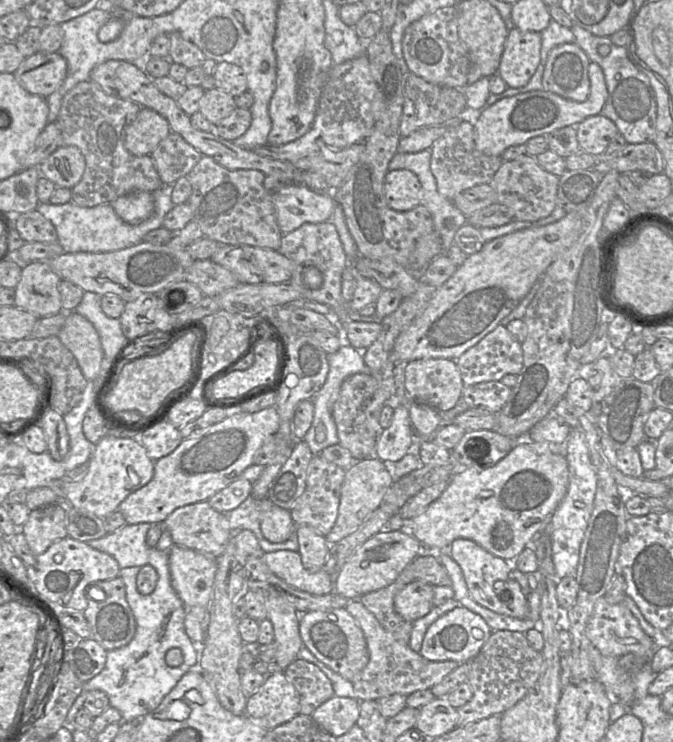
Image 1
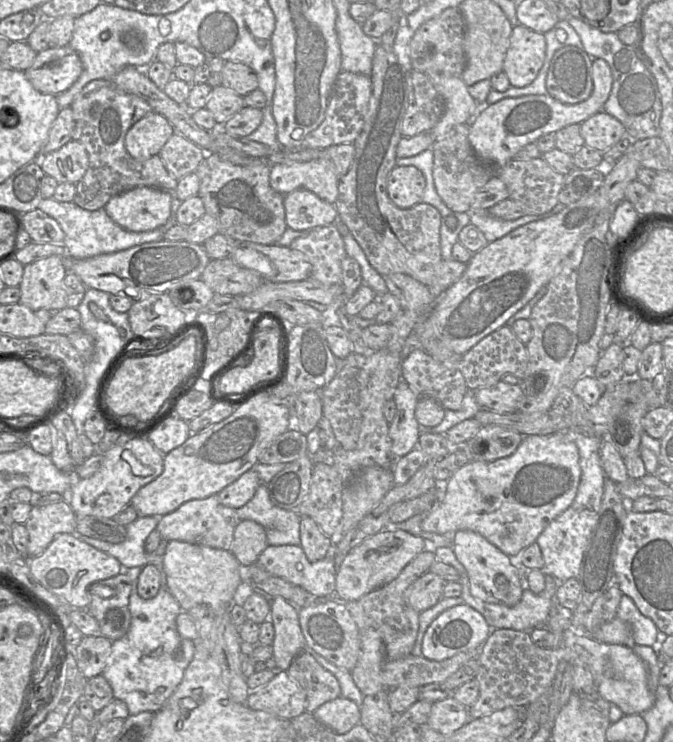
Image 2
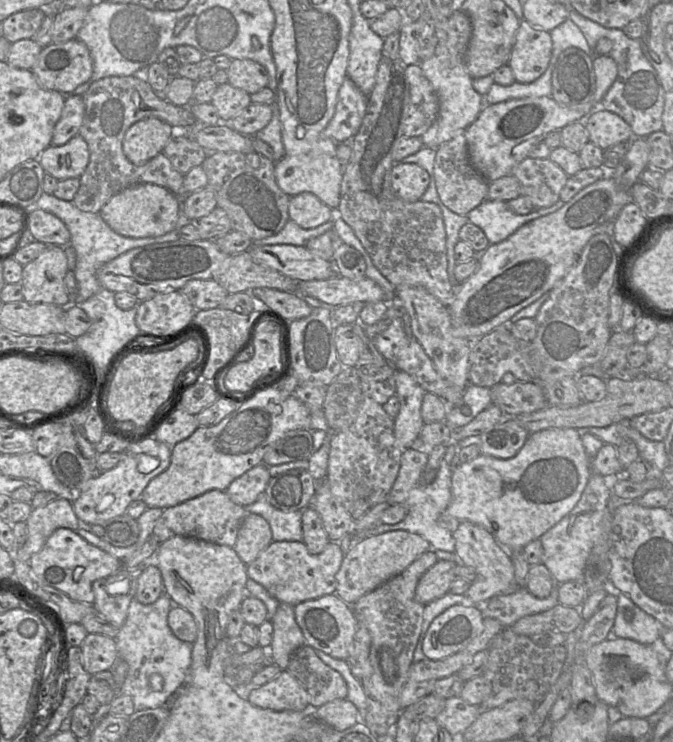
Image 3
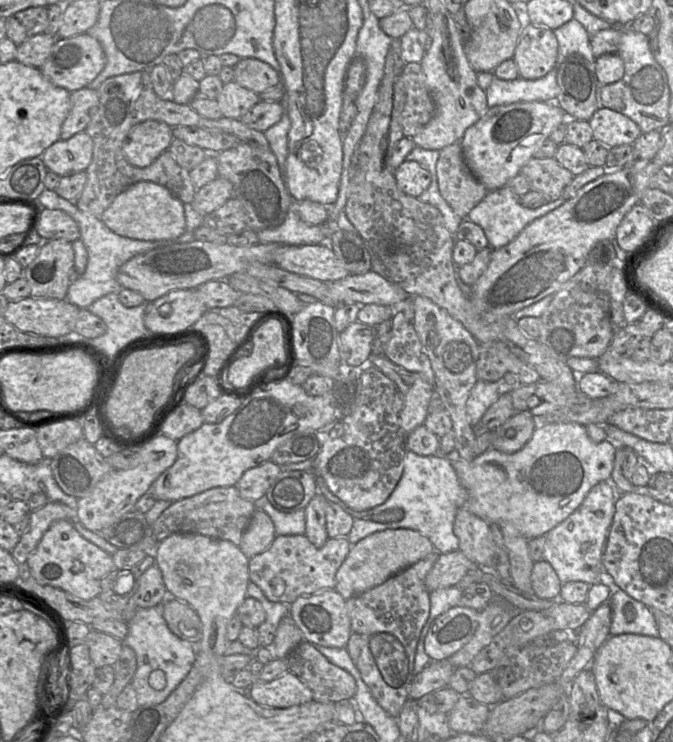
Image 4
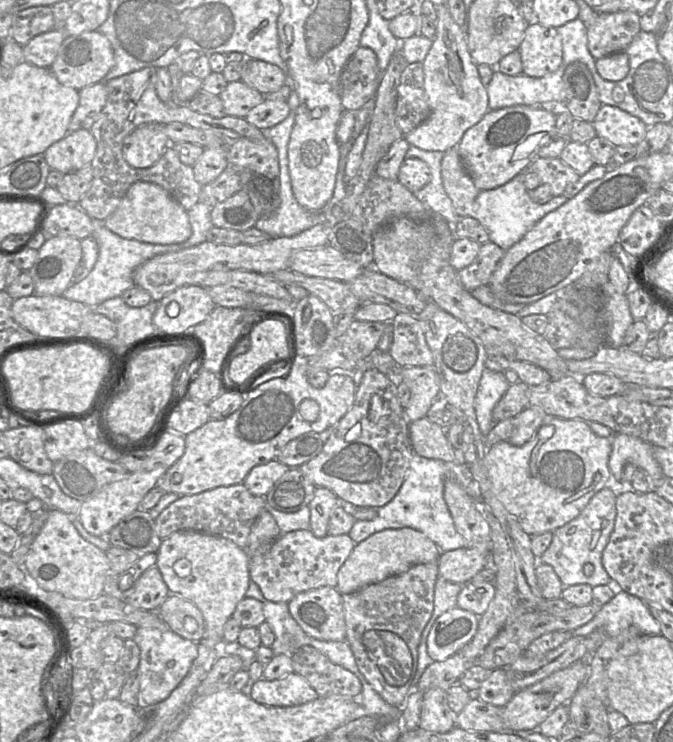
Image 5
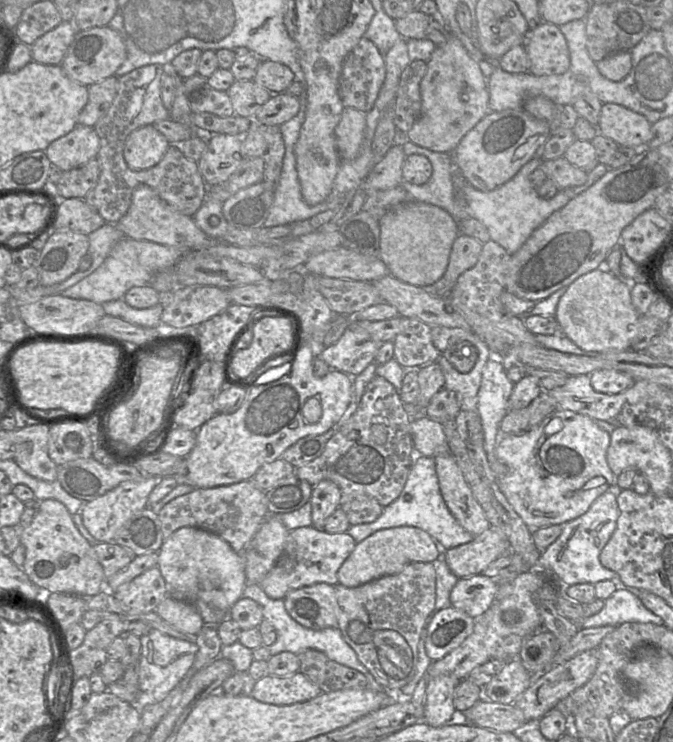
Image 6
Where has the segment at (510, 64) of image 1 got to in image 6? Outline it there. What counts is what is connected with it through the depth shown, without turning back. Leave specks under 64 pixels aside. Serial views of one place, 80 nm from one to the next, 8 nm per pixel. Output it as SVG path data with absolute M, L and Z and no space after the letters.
M541 22L534 29L529 29L524 44L530 61L529 66L530 73L536 76L555 75L555 74L563 74L569 69L571 62L567 41L557 25L549 22Z

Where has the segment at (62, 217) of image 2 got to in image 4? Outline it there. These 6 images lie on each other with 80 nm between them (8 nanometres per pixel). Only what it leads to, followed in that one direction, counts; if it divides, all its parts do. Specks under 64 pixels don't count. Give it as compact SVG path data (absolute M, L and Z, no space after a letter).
M44 189L37 198L39 208L59 209L66 212L78 224L80 230L80 240L82 240L87 253L88 262L85 272L74 282L69 285L66 300L76 305L80 309L86 309L96 300L103 296L118 292L121 287L117 281L119 268L132 257L156 248L170 246L170 243L180 239L182 235L167 240L137 240L122 237L110 230L99 217L81 211L73 201L69 201L59 196L54 190Z

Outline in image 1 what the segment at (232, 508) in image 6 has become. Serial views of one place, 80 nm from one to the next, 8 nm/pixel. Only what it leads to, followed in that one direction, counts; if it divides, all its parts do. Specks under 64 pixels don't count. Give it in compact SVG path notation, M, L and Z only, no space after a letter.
M208 501L189 504L175 509L161 525L170 532L175 545L183 546L212 557L218 557L224 552L232 536L225 513L220 513L213 509Z

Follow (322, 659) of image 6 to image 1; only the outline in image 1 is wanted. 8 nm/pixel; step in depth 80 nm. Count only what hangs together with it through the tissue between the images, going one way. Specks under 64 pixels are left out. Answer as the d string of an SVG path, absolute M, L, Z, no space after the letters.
M295 659L284 673L299 694L300 715L312 715L316 708L334 696L331 680L306 660Z

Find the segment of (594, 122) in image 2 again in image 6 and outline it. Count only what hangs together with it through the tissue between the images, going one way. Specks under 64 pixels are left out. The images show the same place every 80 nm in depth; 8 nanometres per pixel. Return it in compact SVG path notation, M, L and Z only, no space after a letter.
M604 103L600 111L598 132L619 146L642 148L649 139L652 124L647 118L615 103Z

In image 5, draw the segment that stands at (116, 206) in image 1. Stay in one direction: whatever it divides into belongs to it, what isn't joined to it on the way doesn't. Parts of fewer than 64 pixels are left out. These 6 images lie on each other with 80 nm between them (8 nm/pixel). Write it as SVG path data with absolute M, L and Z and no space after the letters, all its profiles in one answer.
M138 181L130 186L118 208L104 220L113 233L140 242L178 244L192 234L187 211L163 187L156 183Z

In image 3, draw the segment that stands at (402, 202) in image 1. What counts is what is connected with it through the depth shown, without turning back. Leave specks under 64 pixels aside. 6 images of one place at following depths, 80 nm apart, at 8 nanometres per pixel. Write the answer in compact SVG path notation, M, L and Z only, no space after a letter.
M396 163L391 172L391 183L396 195L405 202L419 201L426 192L430 176L414 163Z

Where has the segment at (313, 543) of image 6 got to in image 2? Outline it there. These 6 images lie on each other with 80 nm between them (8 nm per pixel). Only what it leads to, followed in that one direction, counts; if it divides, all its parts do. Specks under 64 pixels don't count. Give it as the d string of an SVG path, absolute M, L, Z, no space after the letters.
M296 545L270 546L260 554L256 564L267 573L299 586L318 598L336 598L337 568L332 555L317 562L310 562L302 547Z

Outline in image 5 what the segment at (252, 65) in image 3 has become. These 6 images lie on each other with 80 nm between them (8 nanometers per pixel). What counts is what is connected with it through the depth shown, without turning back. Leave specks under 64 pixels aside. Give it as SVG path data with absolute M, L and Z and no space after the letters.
M246 59L241 80L266 95L278 91L287 83L287 76L278 66L257 59Z

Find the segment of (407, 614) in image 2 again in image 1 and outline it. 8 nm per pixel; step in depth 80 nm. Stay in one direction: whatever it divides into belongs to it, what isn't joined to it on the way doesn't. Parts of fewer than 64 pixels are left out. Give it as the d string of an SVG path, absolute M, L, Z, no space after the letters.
M413 561L399 574L390 585L367 593L358 600L370 611L381 626L398 641L409 644L413 623L404 620L394 608L395 595L406 585L415 581Z

